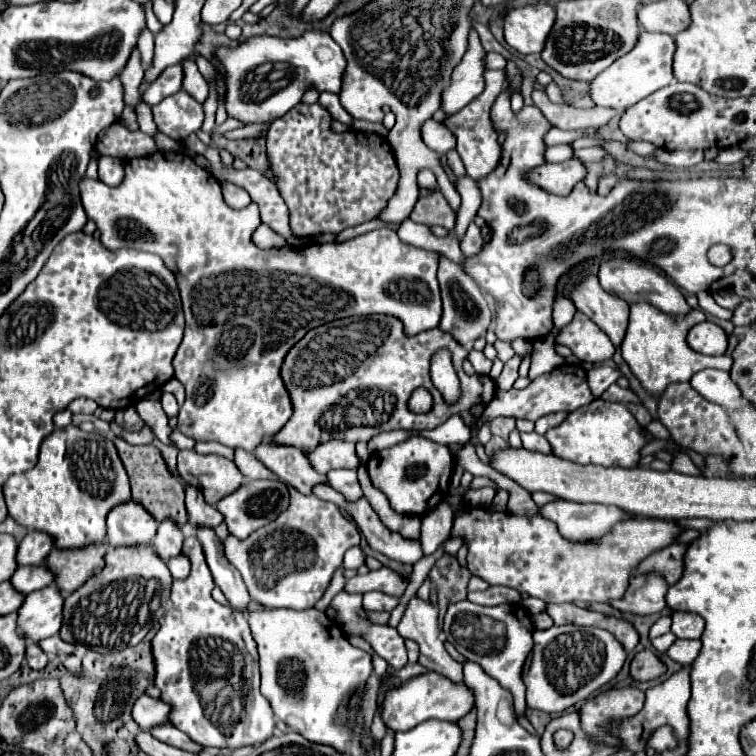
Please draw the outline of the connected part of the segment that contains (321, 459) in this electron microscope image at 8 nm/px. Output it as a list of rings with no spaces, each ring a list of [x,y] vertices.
[[[337,439],[317,447],[317,451],[313,451],[313,455],[309,455],[309,461],[313,463],[313,467],[319,473],[327,473],[331,469],[357,471],[357,467],[359,467],[355,445],[345,443],[345,441],[337,441]]]

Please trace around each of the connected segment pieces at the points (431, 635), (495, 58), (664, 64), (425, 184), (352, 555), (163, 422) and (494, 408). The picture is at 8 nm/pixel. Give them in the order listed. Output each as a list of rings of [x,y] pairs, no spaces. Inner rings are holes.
[[[413,597],[401,623],[397,625],[397,631],[401,637],[419,643],[419,665],[451,679],[453,683],[463,683],[461,663],[455,661],[443,647],[443,641],[439,639],[437,609],[429,601],[419,601]]]
[[[485,53],[485,67],[487,69],[503,69],[505,67],[505,57],[499,55],[499,53]]]
[[[639,33],[637,45],[623,57],[619,57],[613,65],[601,71],[593,81],[589,81],[589,97],[599,107],[611,107],[617,111],[625,111],[657,89],[669,85],[673,81],[673,53],[675,41],[665,33]]]
[[[423,169],[423,171],[417,175],[417,183],[419,183],[419,187],[423,187],[423,189],[429,189],[429,191],[437,189],[435,175],[433,175],[433,171],[427,171],[427,169]]]
[[[351,547],[345,553],[345,561],[343,561],[345,569],[359,569],[363,563],[365,563],[365,559],[363,559],[363,551],[359,547]]]
[[[141,399],[137,403],[137,413],[149,427],[153,427],[153,433],[157,435],[157,439],[161,443],[165,443],[169,447],[175,447],[175,443],[171,441],[171,427],[167,425],[167,415],[165,415],[165,411],[163,411],[159,401]]]
[[[561,365],[557,369],[553,369],[551,373],[545,373],[541,377],[537,377],[535,381],[529,383],[529,387],[525,387],[523,391],[517,389],[509,389],[509,391],[497,391],[493,403],[489,403],[489,407],[485,407],[481,419],[477,421],[477,429],[471,431],[471,439],[467,443],[451,443],[449,449],[453,453],[453,457],[457,457],[457,453],[465,447],[465,445],[473,445],[473,435],[485,425],[491,423],[495,417],[513,417],[513,419],[529,419],[529,421],[537,421],[549,413],[571,413],[583,405],[589,405],[593,401],[593,393],[587,385],[587,371],[581,365]]]

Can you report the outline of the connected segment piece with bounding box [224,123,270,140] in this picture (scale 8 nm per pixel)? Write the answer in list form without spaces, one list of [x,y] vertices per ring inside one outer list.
[[[270,123],[264,124],[249,124],[239,129],[234,129],[233,131],[228,131],[224,133],[225,137],[228,139],[244,139],[257,135],[259,132],[268,130]]]

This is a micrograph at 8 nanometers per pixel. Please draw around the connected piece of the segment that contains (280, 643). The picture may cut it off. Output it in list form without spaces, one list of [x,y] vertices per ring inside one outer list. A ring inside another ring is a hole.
[[[271,609],[271,611],[251,611],[249,627],[259,649],[261,663],[261,693],[271,703],[277,719],[285,721],[295,733],[301,733],[311,743],[321,743],[333,747],[337,753],[347,753],[347,745],[353,739],[353,719],[357,717],[359,691],[373,673],[371,653],[353,647],[335,619],[329,619],[317,609]],[[347,703],[349,713],[345,721],[339,721],[339,707]]]

